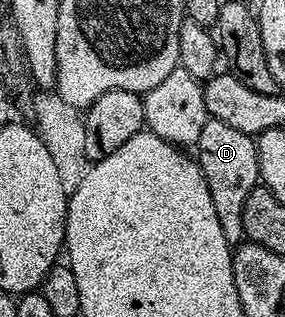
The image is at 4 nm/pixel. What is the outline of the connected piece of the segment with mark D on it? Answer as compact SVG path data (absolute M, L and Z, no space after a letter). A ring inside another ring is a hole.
M209 119L206 127L202 127L202 135L194 149L197 151L194 153L195 160L199 161L206 179L206 187L210 187L210 199L214 203L218 223L222 223L222 235L226 235L229 245L239 246L245 240L242 207L246 203L246 195L250 195L250 191L261 184L253 134L238 131L238 127L230 127L230 123Z

